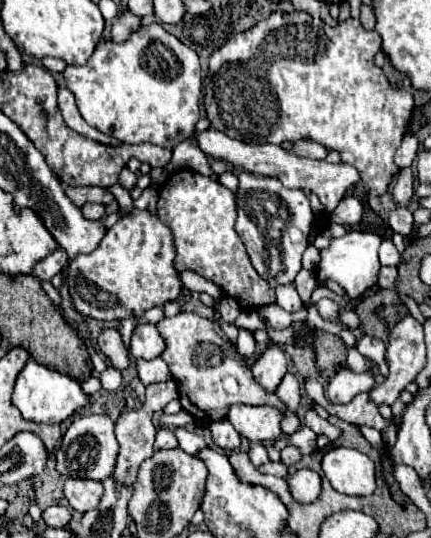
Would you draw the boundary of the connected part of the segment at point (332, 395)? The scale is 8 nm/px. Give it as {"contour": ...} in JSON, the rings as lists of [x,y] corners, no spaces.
{"contour":[[[343,367],[331,377],[327,395],[331,403],[349,403],[355,395],[369,391],[373,385],[375,377],[371,369],[369,373],[353,373],[349,367]]]}

